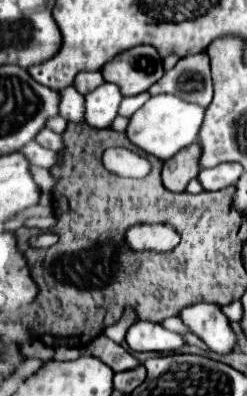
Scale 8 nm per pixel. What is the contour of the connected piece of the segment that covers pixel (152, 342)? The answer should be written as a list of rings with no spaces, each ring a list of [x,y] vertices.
[[[138,320],[128,328],[128,346],[136,352],[174,352],[186,346],[186,340],[160,324]]]

